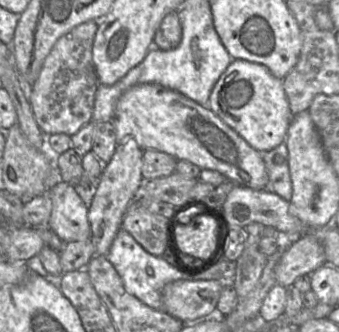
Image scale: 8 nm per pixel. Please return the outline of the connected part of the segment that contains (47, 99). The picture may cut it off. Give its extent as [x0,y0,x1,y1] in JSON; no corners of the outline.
[29,20,100,136]

